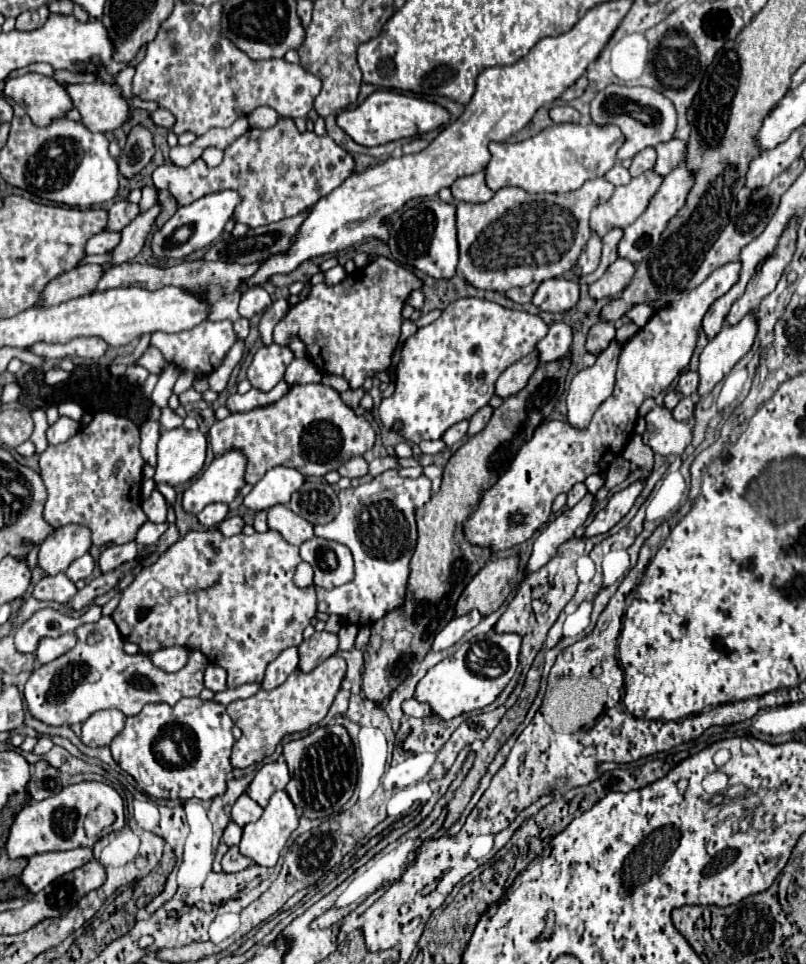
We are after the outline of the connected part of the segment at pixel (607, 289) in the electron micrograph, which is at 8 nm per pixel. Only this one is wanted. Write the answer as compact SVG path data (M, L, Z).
M616 259L606 273L590 285L590 297L592 299L604 299L604 297L618 297L624 287L630 283L634 275L634 265L628 259Z

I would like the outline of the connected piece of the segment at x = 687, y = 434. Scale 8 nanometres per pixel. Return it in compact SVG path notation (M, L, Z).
M656 405L646 415L646 431L642 439L658 455L682 455L692 439L692 429L688 423L676 421L666 407Z

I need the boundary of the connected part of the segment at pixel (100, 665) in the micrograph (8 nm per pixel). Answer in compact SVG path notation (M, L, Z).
M102 617L92 625L82 625L74 633L78 637L76 647L34 669L24 689L30 713L48 725L84 723L100 709L120 709L130 717L138 715L150 703L168 703L174 707L182 697L198 697L204 689L208 659L200 649L190 649L188 663L180 671L166 673L154 667L150 655L144 651L128 655L122 649L122 635L110 617Z

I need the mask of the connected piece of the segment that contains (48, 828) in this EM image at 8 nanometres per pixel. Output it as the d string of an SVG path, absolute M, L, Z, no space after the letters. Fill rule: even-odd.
M82 781L76 785L68 785L44 801L32 801L16 815L16 819L10 827L10 835L8 835L8 843L6 843L8 855L12 859L18 859L18 857L32 857L36 853L46 853L46 851L92 847L98 841L98 837L84 835L84 817L90 811L94 811L98 805L110 807L116 815L116 821L110 827L106 827L102 831L102 835L108 835L110 831L118 831L125 826L123 800L110 785L104 785L98 781Z

